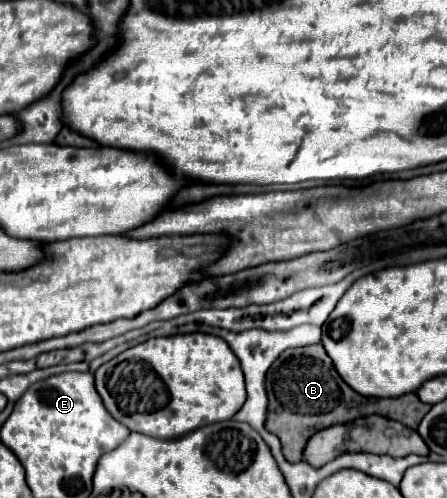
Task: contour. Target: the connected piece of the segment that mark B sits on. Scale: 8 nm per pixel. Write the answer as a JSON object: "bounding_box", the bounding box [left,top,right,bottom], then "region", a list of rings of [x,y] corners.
{"bounding_box":[267,345,429,461],"region":[[[323,345],[299,347],[283,351],[277,361],[267,371],[267,431],[275,433],[281,439],[283,455],[287,461],[301,461],[307,439],[331,425],[351,423],[367,415],[383,415],[393,421],[399,421],[411,429],[417,429],[419,421],[429,413],[429,405],[421,403],[415,393],[403,395],[399,399],[371,399],[355,393],[335,371],[331,357],[325,353]]]}

